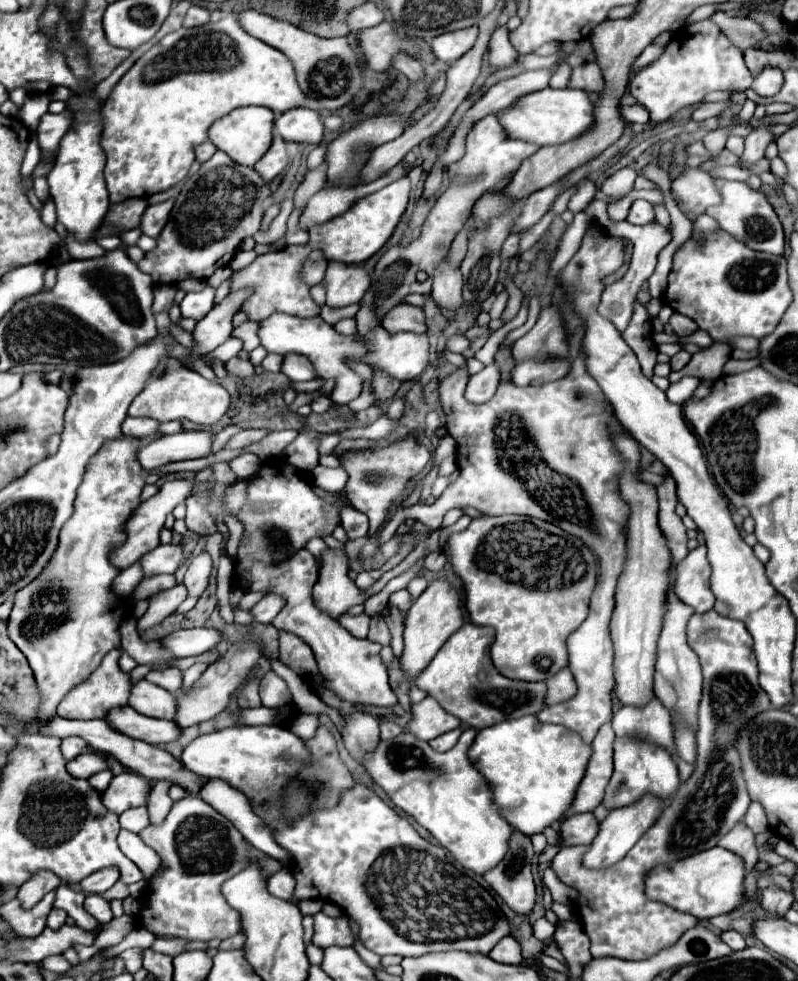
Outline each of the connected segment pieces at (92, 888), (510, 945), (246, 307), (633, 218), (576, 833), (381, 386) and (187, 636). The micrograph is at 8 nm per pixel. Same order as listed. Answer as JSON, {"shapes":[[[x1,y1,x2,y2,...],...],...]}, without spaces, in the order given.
{"shapes":[[[105,868,105,870,93,872,85,880,81,880,81,888,87,894,103,894,105,890,109,890,117,882,117,878,119,878,117,868]],[[507,936,489,952,489,958,503,964,521,964,521,946,513,936]],[[285,248,279,252,259,255,249,266,234,272,231,278,231,292,249,287,254,289,253,295,241,304,239,310,245,312,247,318,255,320,255,322,265,320,273,312,285,312,285,314,293,314,293,316,301,316,301,318,319,316,321,306,313,302,313,298,309,294,311,286,301,282,303,262,305,262,305,258,293,256,293,248]],[[637,200,637,202,633,202,627,220,629,220,631,224,639,224,639,226,651,224,651,222,655,222,655,210,653,210,653,206,651,206,649,202]],[[571,814,561,822,561,844,591,844,599,832,599,822,593,814]],[[375,370,375,372,377,372,377,374,375,374,373,394,377,396,377,406,383,406,387,400,391,400,391,398,397,394,401,382,395,380,395,378,389,378,389,376,387,376,385,372,381,372,381,370]],[[201,626,201,628,191,628,191,630,177,630,169,634,167,638,163,638,161,642,169,646,169,650,177,658,185,658,185,656,197,656,211,650,213,646,221,642,221,636,223,632,219,628]]]}

